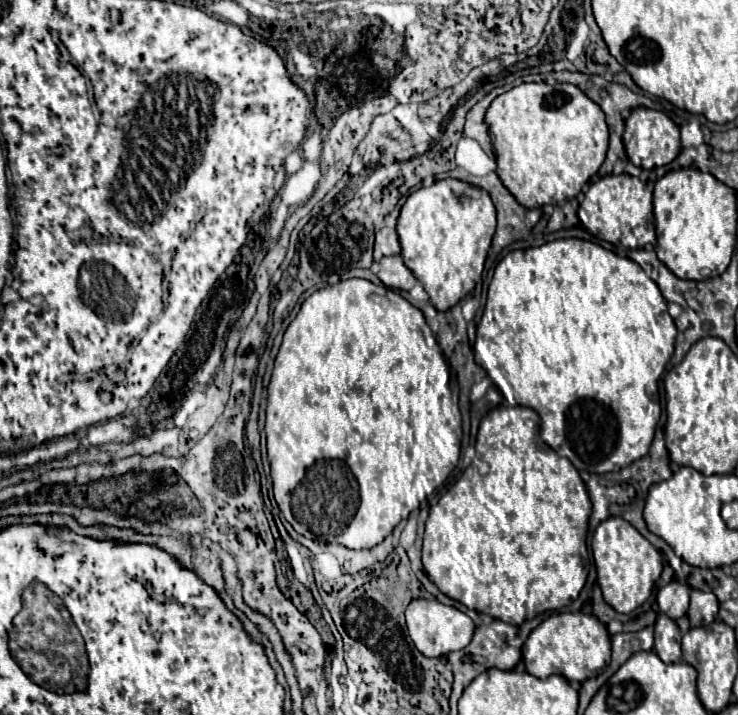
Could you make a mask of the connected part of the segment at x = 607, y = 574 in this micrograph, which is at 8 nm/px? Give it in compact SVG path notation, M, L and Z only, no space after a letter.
M608 517L598 525L592 539L592 555L604 601L618 613L632 613L640 607L650 597L654 583L663 570L661 553L622 517Z

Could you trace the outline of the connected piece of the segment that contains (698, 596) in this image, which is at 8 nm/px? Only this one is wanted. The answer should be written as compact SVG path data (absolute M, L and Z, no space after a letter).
M690 591L690 609L688 609L688 619L692 627L708 627L718 613L718 599L714 593Z

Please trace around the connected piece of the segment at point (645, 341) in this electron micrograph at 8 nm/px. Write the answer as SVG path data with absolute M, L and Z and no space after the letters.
M572 237L572 239L558 239L552 243L544 243L540 247L510 251L496 265L494 277L488 287L484 315L476 331L474 357L476 363L484 367L493 384L501 392L508 407L518 407L518 405L530 407L540 415L540 437L548 447L552 447L558 455L566 457L578 471L608 473L608 471L620 471L622 467L634 463L636 459L648 453L656 423L660 419L658 381L662 371L666 369L668 359L674 353L674 339L676 339L676 325L668 313L668 303L662 297L658 285L642 271L642 267L638 267L638 263L634 263L632 259L618 257L616 253L604 249L598 243Z

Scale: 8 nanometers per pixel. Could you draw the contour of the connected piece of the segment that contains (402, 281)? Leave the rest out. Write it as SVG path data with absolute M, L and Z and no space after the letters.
M400 255L392 257L382 257L380 259L380 271L378 271L380 281L390 287L390 289L402 289L410 291L416 285L416 277L410 273L410 269L404 265Z

